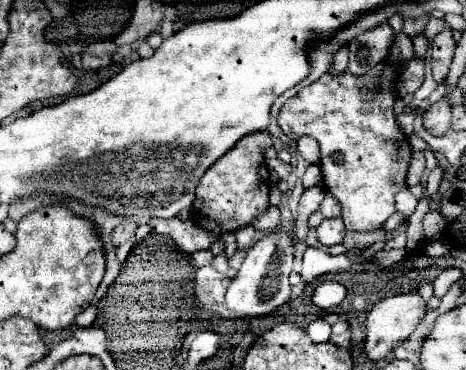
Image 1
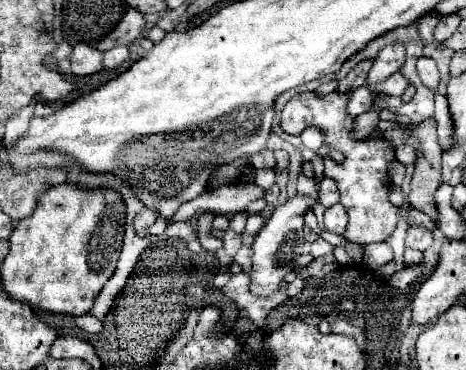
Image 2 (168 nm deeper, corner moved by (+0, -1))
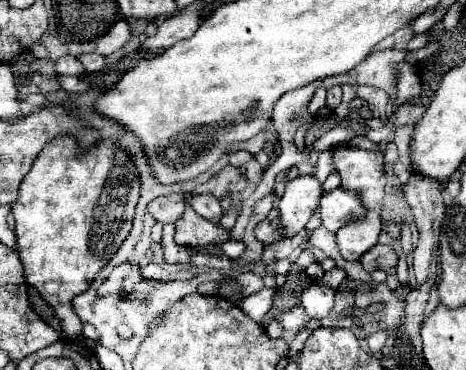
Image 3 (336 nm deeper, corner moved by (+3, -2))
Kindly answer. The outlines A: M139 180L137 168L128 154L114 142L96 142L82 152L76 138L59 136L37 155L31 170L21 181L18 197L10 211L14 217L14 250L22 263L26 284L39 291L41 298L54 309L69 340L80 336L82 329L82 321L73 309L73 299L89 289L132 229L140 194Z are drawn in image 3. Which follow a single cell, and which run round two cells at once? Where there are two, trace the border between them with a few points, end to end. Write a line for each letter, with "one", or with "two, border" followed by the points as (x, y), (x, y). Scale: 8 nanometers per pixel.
A: one

